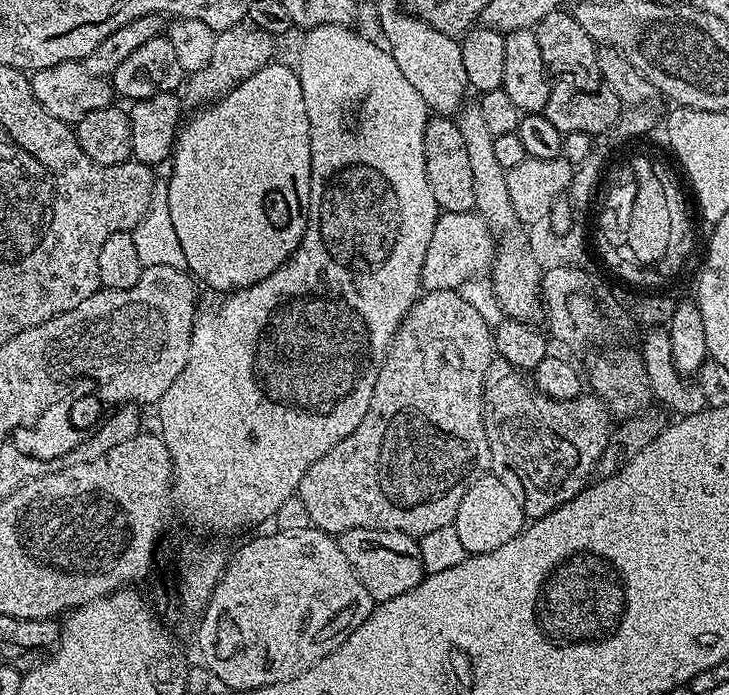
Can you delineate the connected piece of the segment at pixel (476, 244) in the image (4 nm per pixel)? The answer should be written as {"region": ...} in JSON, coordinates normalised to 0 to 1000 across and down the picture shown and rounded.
{"region":[[[604,305],[598,312],[595,337],[582,373],[579,409],[588,420],[595,417],[635,416],[635,409],[646,406],[676,384],[683,368],[683,351],[675,347],[676,329],[658,312],[657,305]]]}

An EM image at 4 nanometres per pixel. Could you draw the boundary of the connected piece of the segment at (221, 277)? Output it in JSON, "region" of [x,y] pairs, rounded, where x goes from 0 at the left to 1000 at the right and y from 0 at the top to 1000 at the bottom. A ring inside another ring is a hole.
{"region":[[[374,89],[366,92],[359,101],[354,101],[348,106],[343,106],[343,112],[337,112],[337,118],[332,118],[316,135],[310,135],[305,142],[298,144],[289,153],[281,154],[263,174],[254,177],[248,183],[243,197],[241,210],[239,214],[239,223],[235,226],[233,237],[236,236],[236,255],[228,259],[230,268],[230,295],[233,296],[233,319],[239,319],[239,337],[244,337],[244,348],[250,354],[250,365],[255,365],[255,377],[258,378],[257,390],[262,393],[270,404],[287,409],[291,414],[298,414],[302,423],[311,423],[325,414],[340,414],[344,409],[353,409],[359,406],[359,400],[365,400],[370,394],[376,394],[376,388],[381,388],[381,383],[387,383],[395,376],[402,365],[406,363],[407,354],[414,348],[414,337],[420,331],[422,324],[422,286],[425,285],[425,176],[420,170],[420,141],[414,141],[414,118],[412,117],[410,102],[405,96],[394,98],[390,92],[383,92],[383,89]]]}

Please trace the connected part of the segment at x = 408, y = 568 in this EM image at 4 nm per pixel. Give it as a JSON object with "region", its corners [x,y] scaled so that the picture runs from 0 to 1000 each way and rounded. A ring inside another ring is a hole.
{"region":[[[487,760],[465,767],[464,776],[469,797],[475,797],[475,809],[480,809],[484,826],[497,843],[502,843],[512,865],[546,860],[546,855],[568,849],[568,843],[573,843],[584,827],[572,773],[558,771],[556,765]]]}

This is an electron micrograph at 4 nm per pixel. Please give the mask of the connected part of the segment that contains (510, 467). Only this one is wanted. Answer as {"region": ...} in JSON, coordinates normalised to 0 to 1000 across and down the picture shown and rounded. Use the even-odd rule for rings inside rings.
{"region":[[[680,515],[676,517],[675,525],[669,529],[667,550],[664,551],[664,617],[667,619],[667,636],[672,642],[672,653],[675,655],[674,678],[680,682],[702,678],[713,689],[711,712],[719,728],[719,741],[726,750],[742,748],[749,740],[754,740],[765,728],[775,725],[778,719],[789,717],[808,695],[809,686],[816,681],[818,671],[826,659],[826,647],[831,647],[831,636],[837,620],[834,604],[837,606],[837,594],[829,586],[829,577],[816,567],[797,567],[787,576],[757,576],[752,570],[739,568],[735,563],[735,554],[727,545],[726,537],[712,535],[709,529],[700,527],[700,521]]]}

